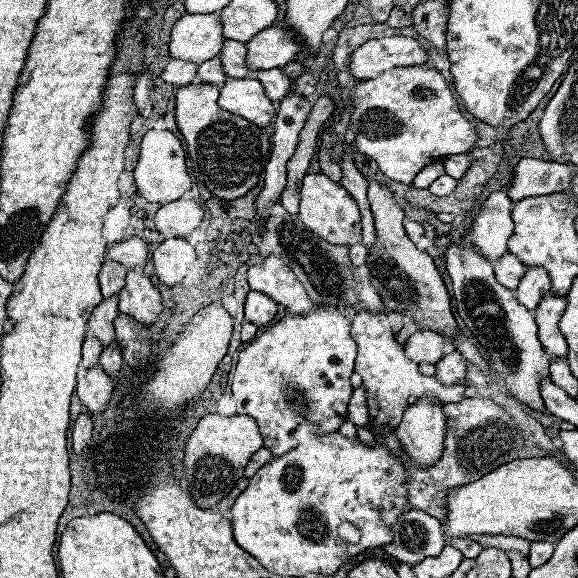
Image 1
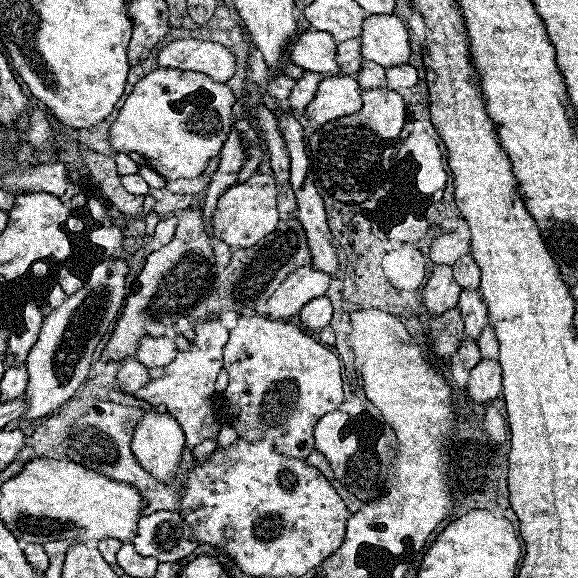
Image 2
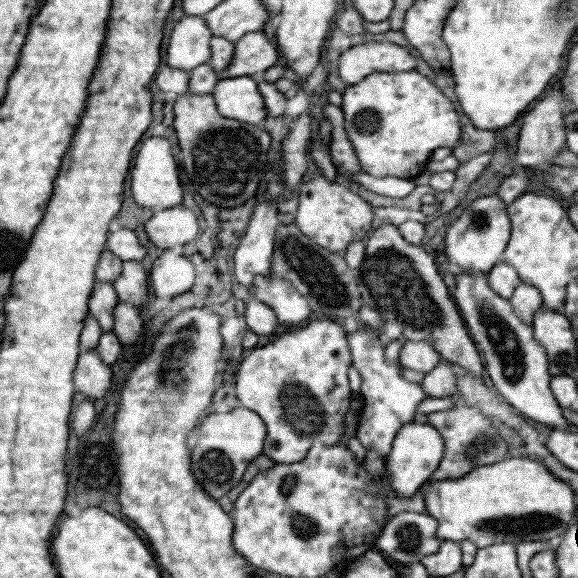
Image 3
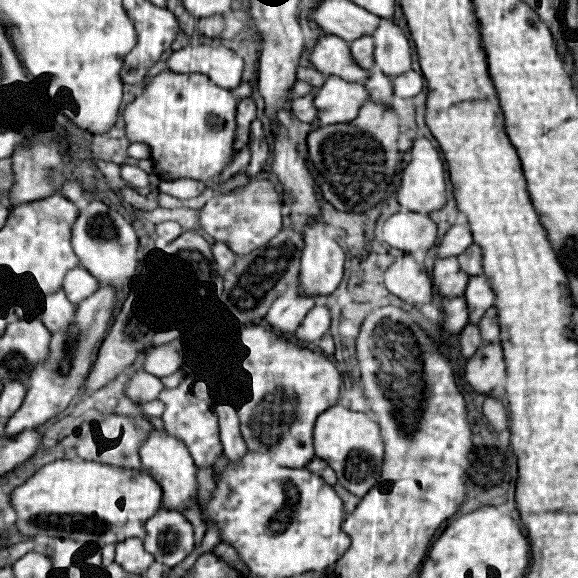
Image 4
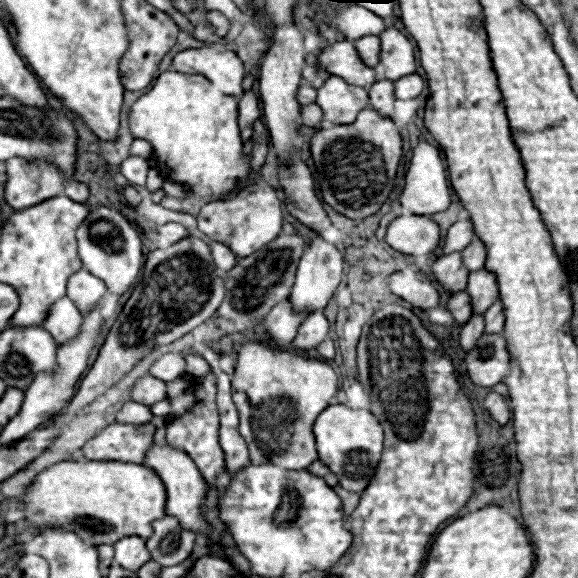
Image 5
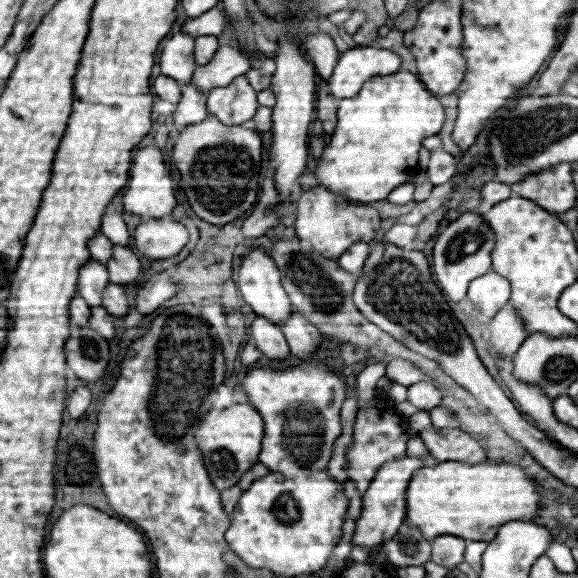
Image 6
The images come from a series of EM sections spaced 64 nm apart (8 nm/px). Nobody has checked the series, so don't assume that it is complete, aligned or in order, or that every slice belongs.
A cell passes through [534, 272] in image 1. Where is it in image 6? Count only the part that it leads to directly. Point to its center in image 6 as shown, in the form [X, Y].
[507, 330]

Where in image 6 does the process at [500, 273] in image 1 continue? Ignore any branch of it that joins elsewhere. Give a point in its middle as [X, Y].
[489, 293]

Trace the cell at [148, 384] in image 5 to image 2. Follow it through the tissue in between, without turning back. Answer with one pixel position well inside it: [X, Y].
[131, 376]

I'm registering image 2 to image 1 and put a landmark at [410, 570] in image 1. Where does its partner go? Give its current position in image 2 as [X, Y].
[167, 570]

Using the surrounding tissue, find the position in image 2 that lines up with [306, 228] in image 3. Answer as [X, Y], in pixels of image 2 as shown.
[271, 228]

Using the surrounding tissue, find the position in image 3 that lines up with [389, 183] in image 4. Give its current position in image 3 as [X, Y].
[188, 183]

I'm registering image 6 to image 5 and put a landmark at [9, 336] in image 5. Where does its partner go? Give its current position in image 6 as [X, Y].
[568, 336]

